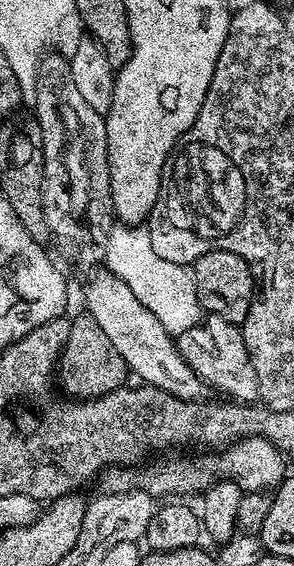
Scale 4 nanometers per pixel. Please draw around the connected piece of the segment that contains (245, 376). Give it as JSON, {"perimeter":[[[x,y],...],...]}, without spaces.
{"perimeter":[[[207,316],[189,330],[182,332],[177,337],[177,343],[181,358],[203,379],[208,389],[216,388],[227,395],[224,397],[235,402],[259,400],[257,370],[253,370],[251,355],[249,350],[245,350],[245,338],[240,325],[225,322],[225,318]]]}

